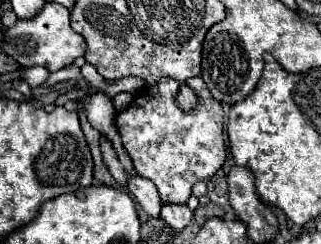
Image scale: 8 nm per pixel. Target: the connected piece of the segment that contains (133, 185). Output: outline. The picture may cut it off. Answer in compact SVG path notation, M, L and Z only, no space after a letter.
M127 175L127 191L135 197L135 201L151 215L151 217L159 217L161 211L161 199L159 193L155 189L155 185L141 177L141 175Z

